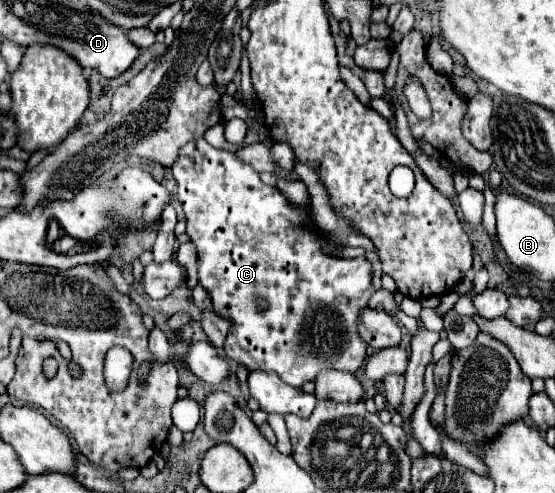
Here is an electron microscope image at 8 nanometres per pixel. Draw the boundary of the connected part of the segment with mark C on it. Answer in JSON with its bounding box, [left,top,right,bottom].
[171,140,375,386]

